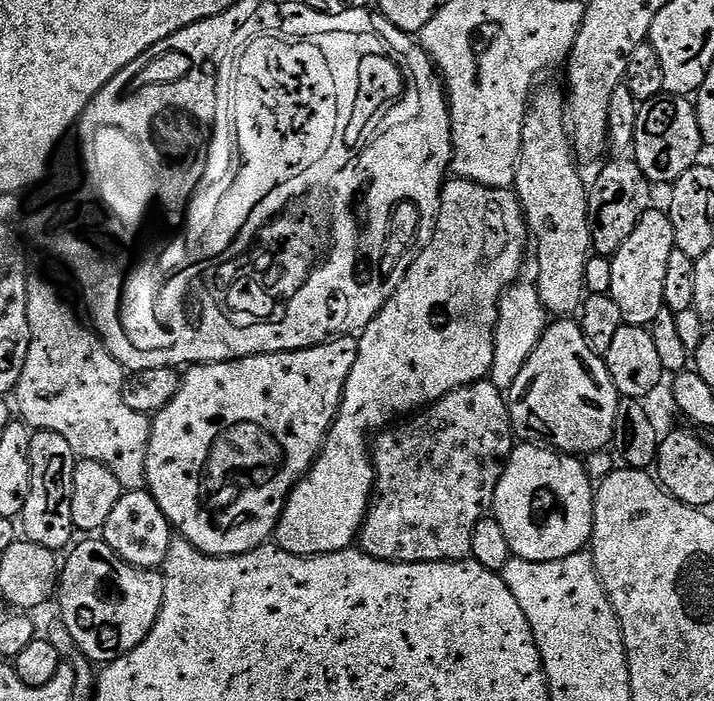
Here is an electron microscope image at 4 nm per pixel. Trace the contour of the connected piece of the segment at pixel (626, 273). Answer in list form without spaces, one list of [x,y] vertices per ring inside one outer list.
[[[649,210],[642,214],[630,238],[626,238],[615,256],[611,257],[610,295],[614,302],[618,302],[624,323],[639,328],[652,325],[654,318],[658,318],[660,311],[665,308],[662,289],[666,279],[666,265],[670,263],[670,254],[677,251],[671,218],[667,211],[656,211]]]

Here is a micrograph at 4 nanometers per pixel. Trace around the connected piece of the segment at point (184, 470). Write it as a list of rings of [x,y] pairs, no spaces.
[[[355,335],[337,336],[325,344],[300,348],[296,352],[266,352],[259,356],[244,356],[241,360],[224,361],[221,364],[194,364],[185,371],[188,373],[180,376],[180,385],[174,398],[170,398],[170,402],[166,402],[166,406],[162,406],[162,410],[151,417],[152,429],[146,450],[144,479],[146,491],[152,495],[154,502],[158,502],[158,506],[162,506],[162,514],[166,514],[173,529],[183,539],[189,540],[199,552],[205,552],[208,556],[237,556],[265,547],[275,537],[288,496],[312,468],[312,463],[324,447],[324,439],[328,437],[328,432],[336,421],[340,402],[344,399],[346,378],[350,378],[350,370],[354,370],[354,358],[358,358],[359,345],[360,341]]]

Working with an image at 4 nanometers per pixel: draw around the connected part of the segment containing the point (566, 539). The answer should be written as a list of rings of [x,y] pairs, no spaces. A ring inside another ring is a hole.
[[[520,442],[513,447],[504,467],[498,490],[494,492],[491,515],[502,526],[513,557],[526,562],[558,562],[589,547],[594,526],[594,481],[584,469],[584,460],[566,452],[557,452],[542,444]]]

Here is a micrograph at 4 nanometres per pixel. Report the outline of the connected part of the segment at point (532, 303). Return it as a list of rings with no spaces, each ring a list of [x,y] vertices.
[[[517,282],[504,291],[500,298],[500,309],[496,319],[496,333],[494,334],[494,362],[490,379],[494,387],[507,390],[514,386],[518,374],[522,374],[522,366],[534,354],[542,334],[547,330],[550,323],[550,313],[544,307],[540,291],[535,283]]]

